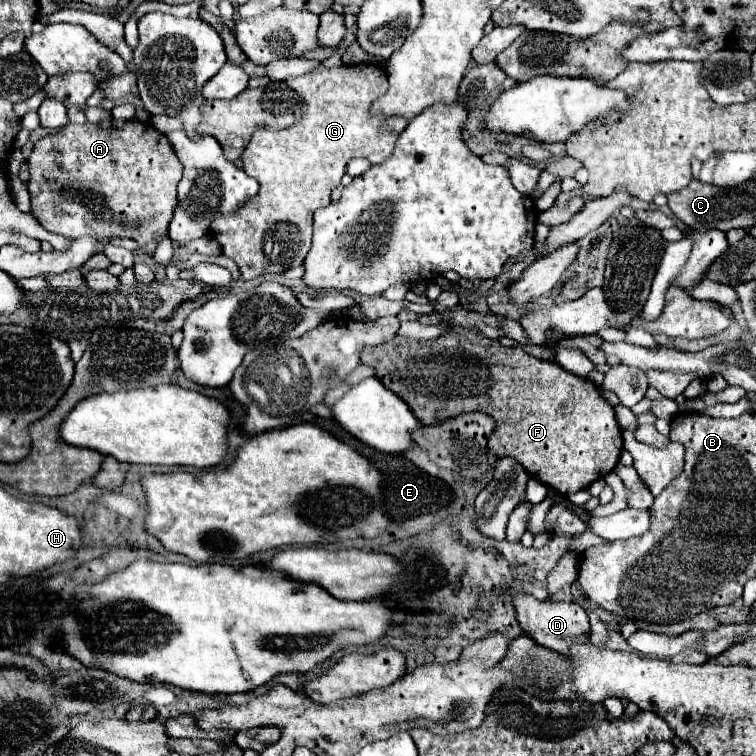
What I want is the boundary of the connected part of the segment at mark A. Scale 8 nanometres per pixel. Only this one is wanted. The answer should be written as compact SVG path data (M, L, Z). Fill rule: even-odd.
M111 118L107 122L83 126L69 122L59 134L43 136L29 156L29 172L31 180L27 188L31 190L31 208L45 230L69 238L131 238L139 244L143 254L153 256L157 244L167 236L167 228L177 206L177 184L183 168L167 138L151 124Z

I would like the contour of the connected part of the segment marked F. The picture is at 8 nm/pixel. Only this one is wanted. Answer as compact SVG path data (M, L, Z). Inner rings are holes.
M451 326L451 332L435 340L391 340L383 346L375 346L363 352L363 364L377 370L379 380L401 396L413 414L425 424L457 418L457 412L485 412L495 420L495 430L487 440L487 448L495 456L511 456L519 460L525 470L551 486L559 494L573 494L589 488L595 480L607 476L619 462L623 450L621 428L615 418L615 410L599 394L599 388L587 378L575 376L561 368L557 362L539 360L525 352L521 346L503 346L483 338L477 330L461 330Z

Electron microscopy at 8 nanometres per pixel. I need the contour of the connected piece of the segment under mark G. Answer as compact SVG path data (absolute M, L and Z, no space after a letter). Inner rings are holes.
M317 66L309 74L287 78L287 86L291 86L299 96L305 98L303 120L287 130L257 130L253 134L241 160L243 170L259 182L259 192L243 206L239 206L233 214L215 214L209 226L211 236L217 238L223 254L239 266L245 280L257 278L261 274L281 274L303 264L311 248L313 212L317 208L329 206L329 196L333 188L339 186L347 162L355 156L363 156L371 164L381 164L391 156L397 140L395 134L383 130L385 118L369 116L371 102L387 92L387 74L379 66Z

